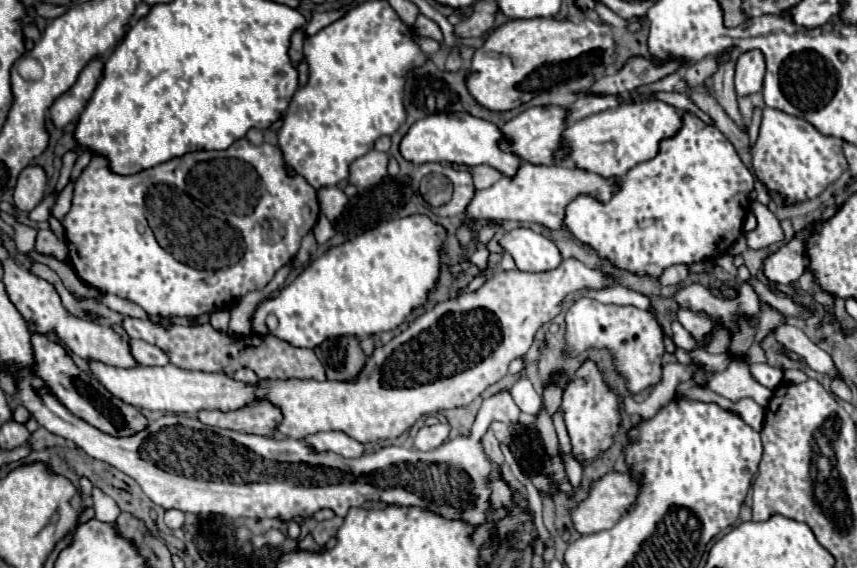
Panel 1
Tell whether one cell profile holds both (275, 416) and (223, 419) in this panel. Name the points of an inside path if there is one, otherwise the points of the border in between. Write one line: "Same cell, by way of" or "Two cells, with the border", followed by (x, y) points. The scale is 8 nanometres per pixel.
Same cell, by way of (249, 410)

